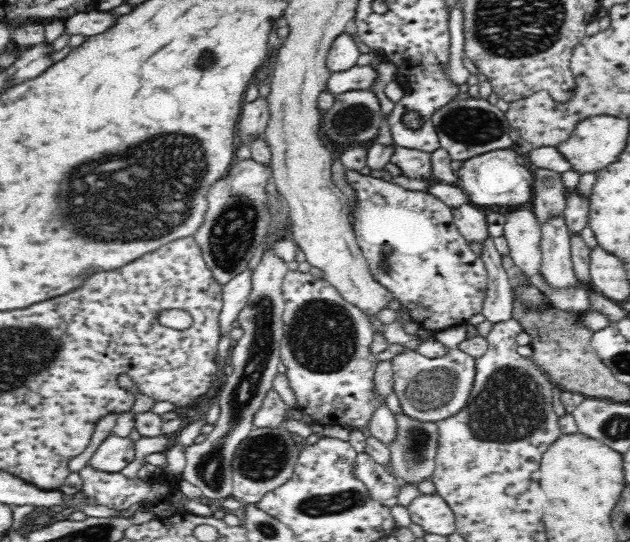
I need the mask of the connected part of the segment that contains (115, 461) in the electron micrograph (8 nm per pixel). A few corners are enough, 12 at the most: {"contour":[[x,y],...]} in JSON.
{"contour":[[110,435],[90,460],[102,473],[121,473],[135,459],[129,437]]}

